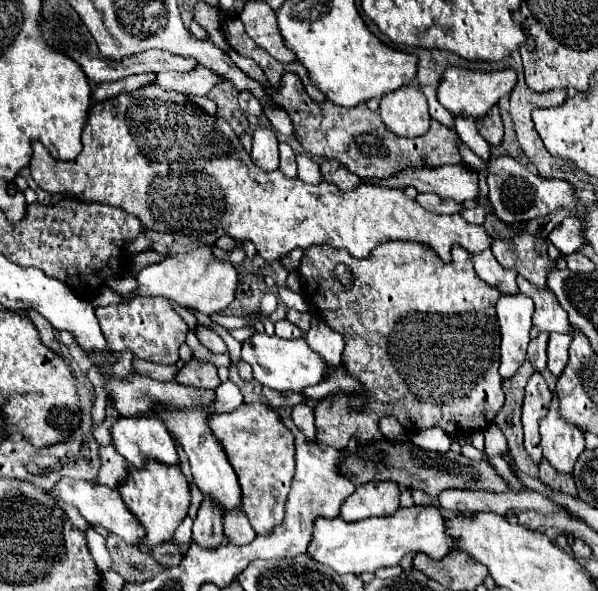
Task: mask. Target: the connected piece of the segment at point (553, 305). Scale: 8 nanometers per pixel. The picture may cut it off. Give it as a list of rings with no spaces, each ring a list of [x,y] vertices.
[[[522,275],[516,277],[520,293],[528,295],[534,299],[534,315],[532,323],[538,331],[548,331],[548,333],[568,333],[568,317],[564,315],[564,309],[560,303],[556,303],[556,297],[552,295],[550,289],[540,289],[534,283],[526,281]]]

